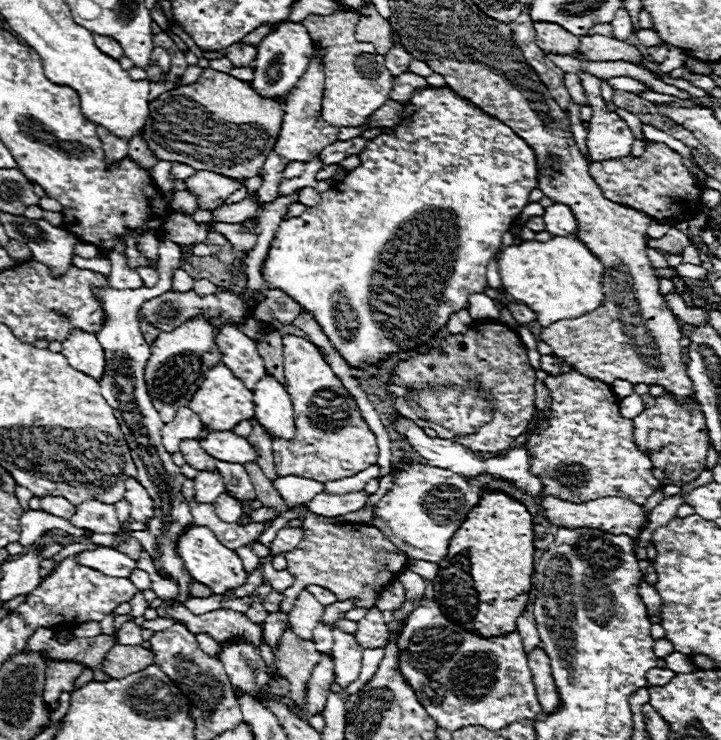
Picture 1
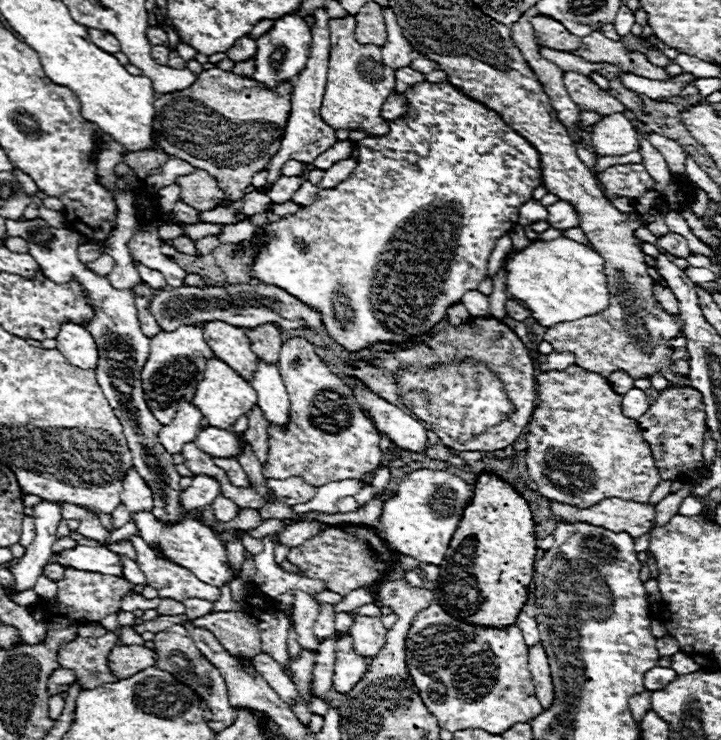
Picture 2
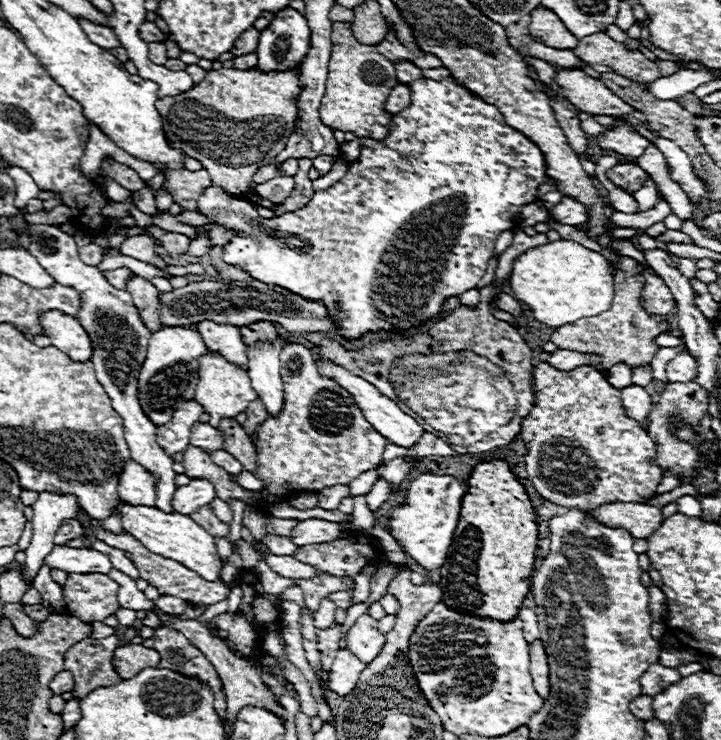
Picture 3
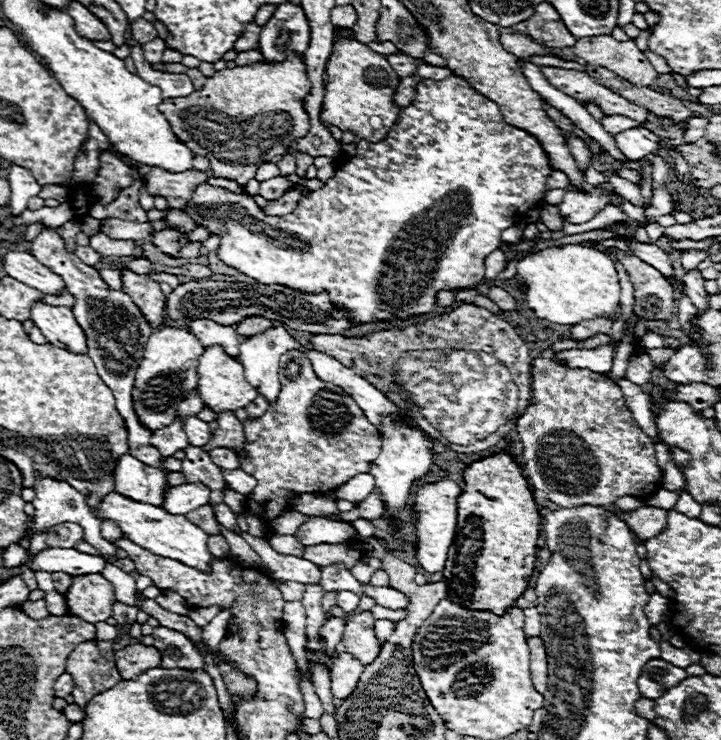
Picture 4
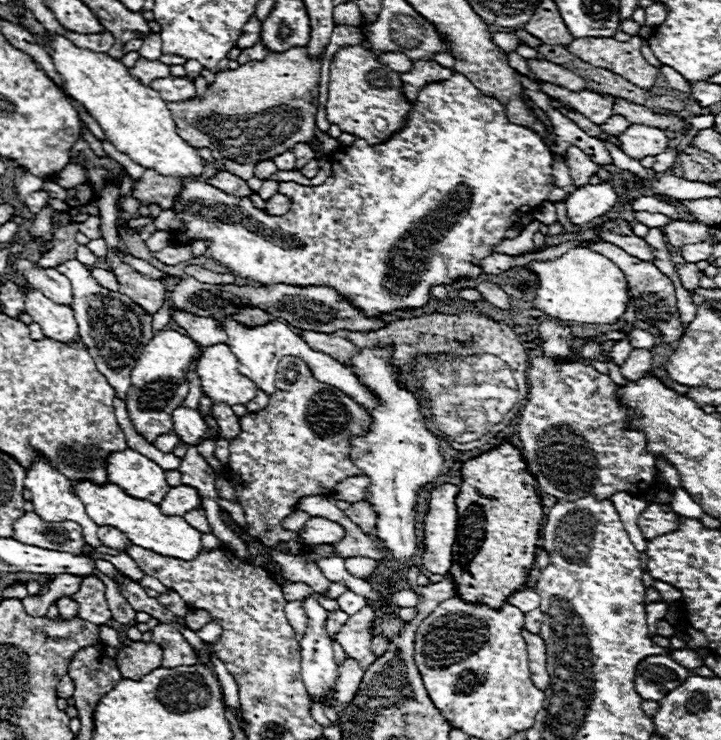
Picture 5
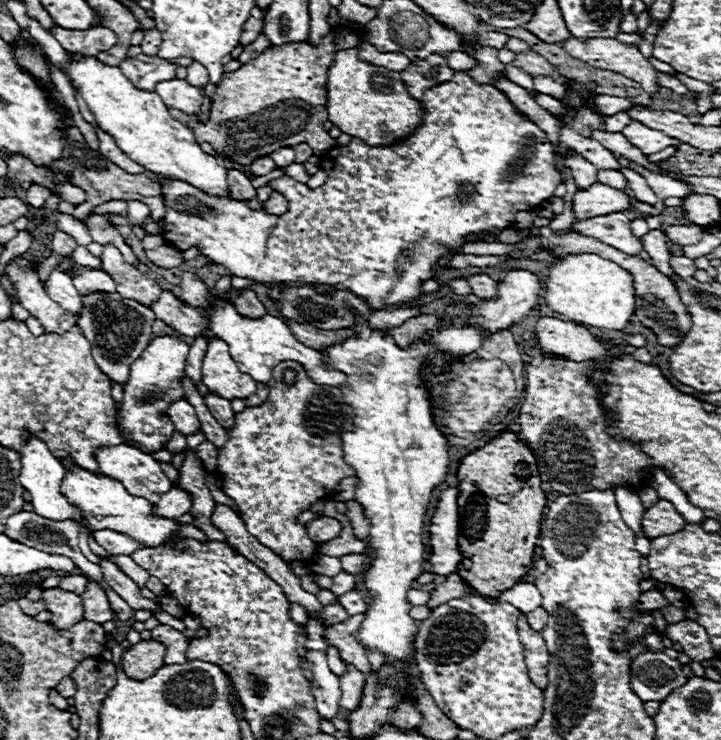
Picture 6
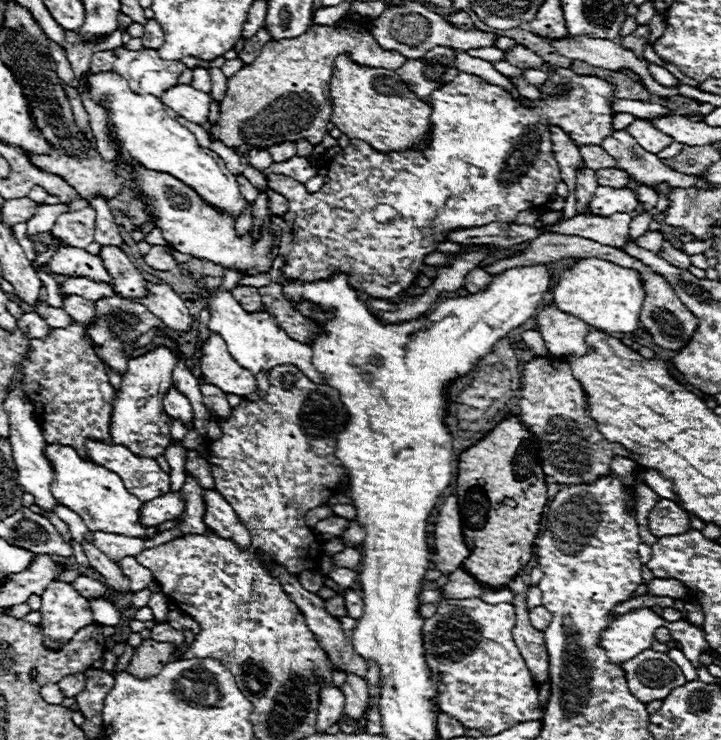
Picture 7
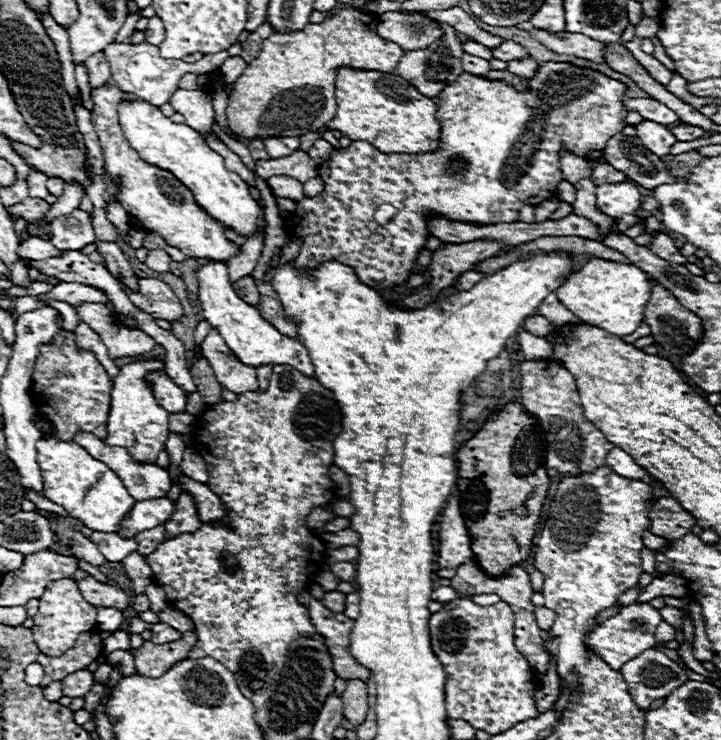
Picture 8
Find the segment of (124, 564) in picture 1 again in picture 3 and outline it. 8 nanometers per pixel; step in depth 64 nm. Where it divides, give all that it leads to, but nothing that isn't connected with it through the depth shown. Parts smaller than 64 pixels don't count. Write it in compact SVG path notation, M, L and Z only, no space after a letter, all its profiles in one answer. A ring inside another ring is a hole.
M54 546L54 550L44 558L44 564L54 570L64 570L68 574L108 574L112 564L108 556L92 548L70 548Z

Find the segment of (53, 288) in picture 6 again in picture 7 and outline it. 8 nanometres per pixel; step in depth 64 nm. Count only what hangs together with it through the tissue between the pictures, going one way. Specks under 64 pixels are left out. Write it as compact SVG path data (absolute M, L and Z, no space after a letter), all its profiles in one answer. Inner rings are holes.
M64 296L64 310L74 318L74 322L80 324L88 324L96 314L94 304L80 296Z

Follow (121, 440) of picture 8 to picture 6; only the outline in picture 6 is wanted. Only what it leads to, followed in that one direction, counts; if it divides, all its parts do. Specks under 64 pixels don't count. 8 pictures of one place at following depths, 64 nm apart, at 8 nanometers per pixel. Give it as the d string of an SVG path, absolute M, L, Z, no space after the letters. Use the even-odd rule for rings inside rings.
M160 336L154 338L152 344L142 352L142 356L130 364L130 378L124 388L122 406L116 414L118 430L126 444L152 454L164 450L164 444L170 440L174 432L174 424L168 418L170 400L180 400L182 392L182 376L184 376L184 362L188 356L190 346L174 336Z

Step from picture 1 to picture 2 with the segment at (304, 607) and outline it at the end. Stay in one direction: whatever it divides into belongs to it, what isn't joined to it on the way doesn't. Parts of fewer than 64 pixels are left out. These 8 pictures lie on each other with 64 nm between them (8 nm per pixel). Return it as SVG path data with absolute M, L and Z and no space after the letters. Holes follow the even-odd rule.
M294 590L294 624L296 624L296 632L298 632L298 642L310 650L318 648L318 640L312 632L312 624L314 624L318 612L320 612L318 602L304 596L304 592Z

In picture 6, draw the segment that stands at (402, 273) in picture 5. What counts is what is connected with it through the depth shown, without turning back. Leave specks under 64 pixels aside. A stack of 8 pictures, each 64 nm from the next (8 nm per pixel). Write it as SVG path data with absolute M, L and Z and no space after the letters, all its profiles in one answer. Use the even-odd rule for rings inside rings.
M456 72L454 80L440 84L438 88L432 88L430 92L426 92L426 96L422 96L422 106L426 110L424 116L424 124L406 140L394 144L394 146L386 146L386 148L372 148L366 142L362 142L360 138L352 138L352 142L348 146L334 146L330 148L324 156L322 156L322 168L326 172L332 172L324 186L310 190L306 184L298 184L296 180L290 180L288 176L276 178L270 182L270 186L280 192L286 200L288 200L288 212L282 216L272 216L266 212L256 212L250 210L246 206L246 202L238 202L238 200L230 200L230 198L216 198L216 196L208 196L206 192L194 188L192 184L186 184L182 180L174 180L174 178L166 178L166 176L158 176L162 182L162 198L166 204L166 218L164 218L164 238L168 240L168 244L180 248L180 250L188 250L192 246L196 246L200 250L202 256L210 258L210 262L214 264L222 264L224 268L228 268L234 276L240 278L250 278L256 282L298 282L298 284L332 284L332 286L342 286L350 292L354 292L356 296L364 298L372 308L382 308L382 306L392 306L392 304L400 304L400 302L412 302L420 298L420 284L422 280L432 278L436 272L440 272L442 268L436 266L436 258L444 256L448 252L452 252L456 246L464 244L464 236L472 234L472 232L492 232L492 230L502 230L506 228L506 224L514 224L514 218L518 212L522 212L524 208L534 208L542 202L546 202L548 198L552 198L556 186L560 184L560 172L556 170L554 164L554 154L552 154L552 144L546 138L546 132L538 128L538 124L530 122L526 114L522 114L504 92L500 92L494 86L480 86L476 84L466 72ZM386 208L388 216L386 218L378 218L378 210Z

